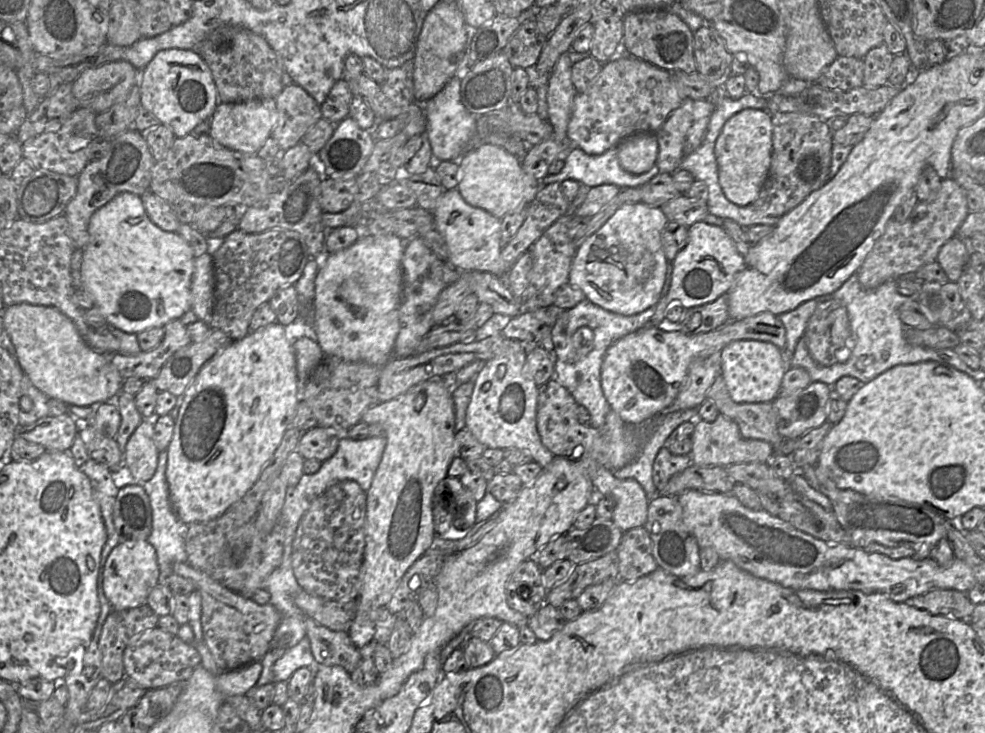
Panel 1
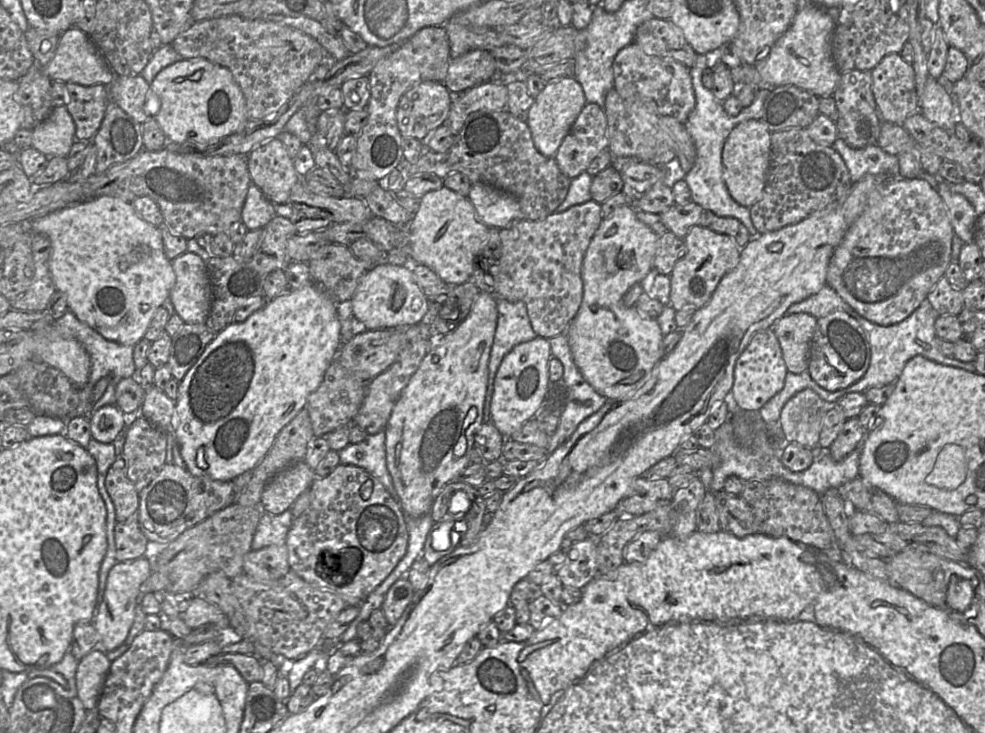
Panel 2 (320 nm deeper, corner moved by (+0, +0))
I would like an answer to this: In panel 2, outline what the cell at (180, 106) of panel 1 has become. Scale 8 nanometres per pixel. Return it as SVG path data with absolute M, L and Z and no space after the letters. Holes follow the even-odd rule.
M204 58L181 59L163 68L149 86L160 101L160 109L152 117L168 142L213 145L222 138L241 131L248 121L243 93L230 70Z

